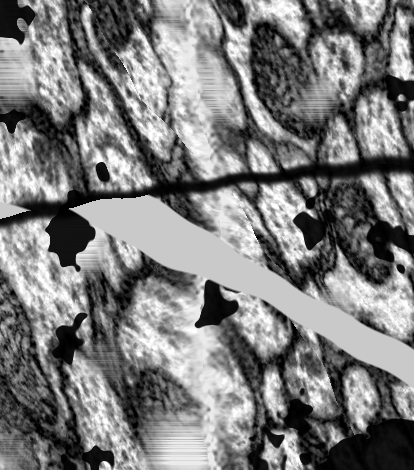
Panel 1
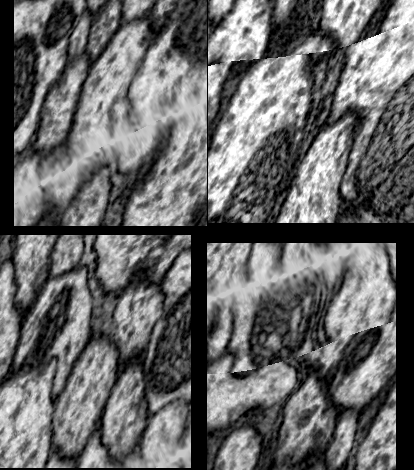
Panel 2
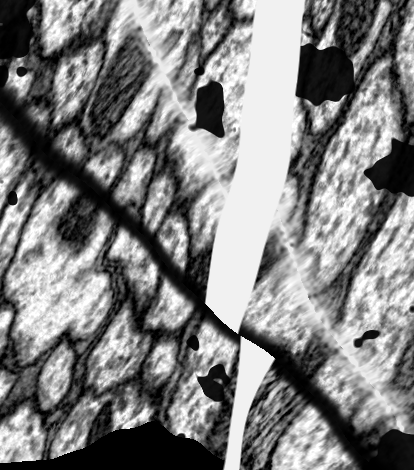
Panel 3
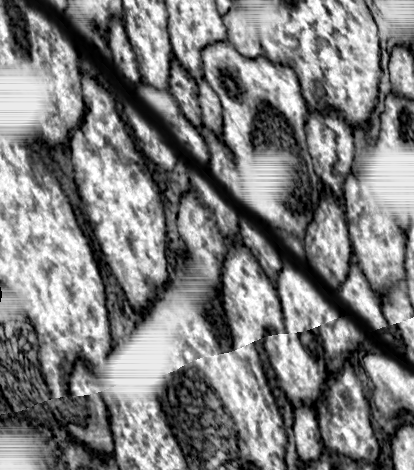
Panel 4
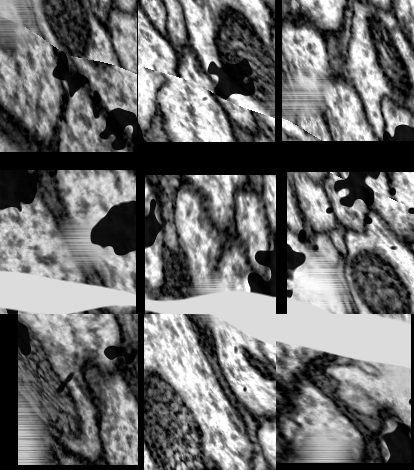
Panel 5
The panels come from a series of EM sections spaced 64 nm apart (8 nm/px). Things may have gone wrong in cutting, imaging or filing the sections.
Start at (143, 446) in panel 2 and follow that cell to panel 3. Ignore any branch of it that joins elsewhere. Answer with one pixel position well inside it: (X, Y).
(102, 169)

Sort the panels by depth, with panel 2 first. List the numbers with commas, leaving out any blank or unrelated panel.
2, 1, 4, 5, 3

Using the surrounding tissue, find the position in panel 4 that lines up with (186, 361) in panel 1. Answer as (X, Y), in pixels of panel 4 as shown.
(223, 362)

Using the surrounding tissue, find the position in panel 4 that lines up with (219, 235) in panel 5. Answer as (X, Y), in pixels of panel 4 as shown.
(224, 247)

